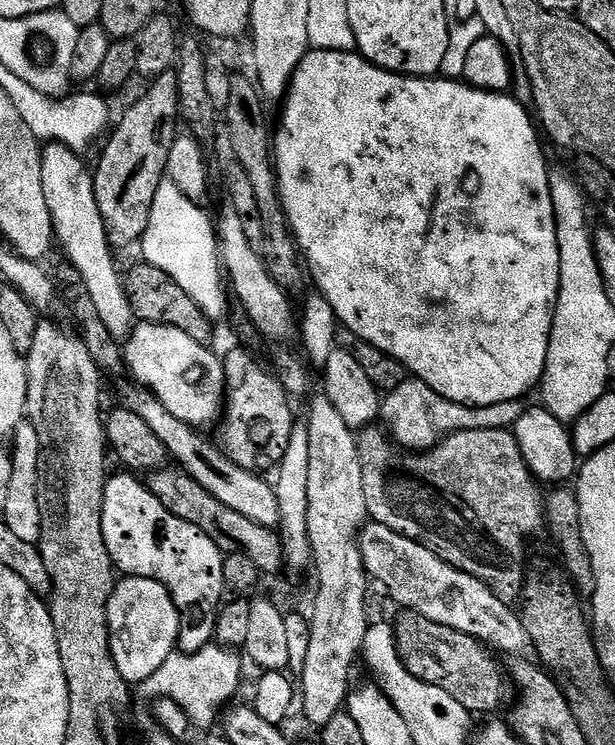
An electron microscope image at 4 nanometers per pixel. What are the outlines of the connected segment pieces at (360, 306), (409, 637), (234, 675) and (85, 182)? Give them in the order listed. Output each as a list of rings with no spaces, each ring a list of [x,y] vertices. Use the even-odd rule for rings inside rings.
[[[309,50],[300,59],[292,72],[292,81],[288,84],[287,93],[282,101],[284,113],[280,116],[280,129],[274,132],[274,163],[276,165],[276,189],[280,192],[280,205],[284,208],[284,216],[288,220],[288,231],[296,242],[297,249],[306,265],[307,275],[314,283],[315,291],[320,292],[334,306],[337,321],[347,331],[352,332],[357,340],[364,340],[370,346],[382,350],[390,358],[404,365],[415,379],[426,382],[434,394],[442,394],[442,398],[450,398],[450,402],[458,402],[466,406],[494,406],[498,402],[510,402],[527,397],[527,392],[537,387],[544,378],[544,367],[550,346],[552,319],[556,313],[556,299],[560,293],[560,255],[558,254],[558,234],[554,218],[554,202],[550,198],[548,177],[550,167],[544,161],[544,148],[540,145],[541,133],[534,123],[533,117],[524,110],[525,105],[515,95],[502,92],[478,90],[472,85],[456,78],[421,78],[418,76],[402,76],[398,72],[387,72],[364,59],[356,52],[331,52],[330,50]]]
[[[404,610],[399,614],[401,616],[394,620],[398,654],[414,678],[422,678],[422,682],[446,690],[454,702],[462,702],[464,709],[473,714],[492,712],[507,698],[510,680],[505,665],[503,668],[479,640],[450,630],[450,626],[438,626],[438,622],[430,622],[415,612]]]
[[[215,642],[197,652],[177,650],[170,658],[166,658],[166,662],[162,662],[162,667],[149,680],[144,681],[142,691],[151,698],[178,702],[184,715],[195,727],[197,724],[200,728],[208,728],[215,722],[216,715],[218,720],[222,709],[229,703],[227,700],[240,688],[241,657],[235,654],[231,647],[220,647]]]
[[[48,142],[42,148],[42,194],[46,194],[46,206],[50,208],[50,218],[52,219],[52,230],[55,243],[58,248],[65,252],[67,263],[73,264],[82,274],[82,282],[86,282],[86,290],[90,298],[94,298],[94,307],[98,314],[102,314],[102,323],[106,325],[106,330],[118,341],[125,341],[134,327],[134,317],[132,307],[124,293],[124,282],[122,272],[116,269],[114,249],[108,242],[106,228],[102,222],[102,214],[98,214],[98,202],[94,198],[94,186],[92,185],[93,173],[83,164],[81,153],[70,150],[65,144]]]

